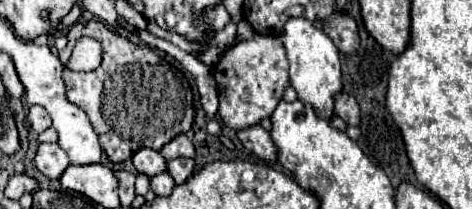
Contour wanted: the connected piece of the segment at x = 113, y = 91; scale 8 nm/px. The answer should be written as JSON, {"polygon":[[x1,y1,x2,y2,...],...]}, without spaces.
{"polygon":[[95,19,89,23,75,23,69,29,69,43,59,53,59,61,63,65,67,65,75,43,83,35,93,37,103,45,101,65,87,73,63,69,63,81,67,99,87,113,99,137,101,149,107,153,111,163,123,163,125,159,131,159,131,153,141,147,161,151,165,143,191,129,195,119,193,91,182,71,171,67,161,55,155,55,153,49,131,43,127,37]]}

